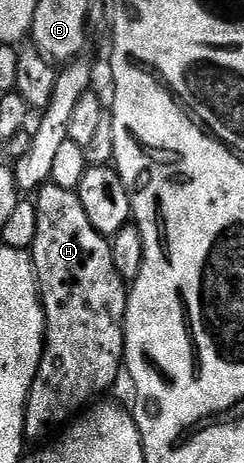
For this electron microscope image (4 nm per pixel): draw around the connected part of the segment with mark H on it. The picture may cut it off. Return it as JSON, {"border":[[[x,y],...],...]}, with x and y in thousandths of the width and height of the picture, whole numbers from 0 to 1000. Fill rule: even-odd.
{"border":[[[197,395],[152,410],[135,432],[152,456],[152,508],[119,544],[143,572],[193,719],[176,728],[176,773],[111,855],[94,940],[115,955],[176,957],[311,896],[336,894],[377,868],[418,860],[434,840],[463,838],[488,806],[496,814],[512,788],[504,685],[520,676],[529,616],[496,603],[480,577],[463,572],[451,518],[418,512],[381,482],[365,482],[365,464],[348,464],[348,447],[332,447],[311,410]]]}

